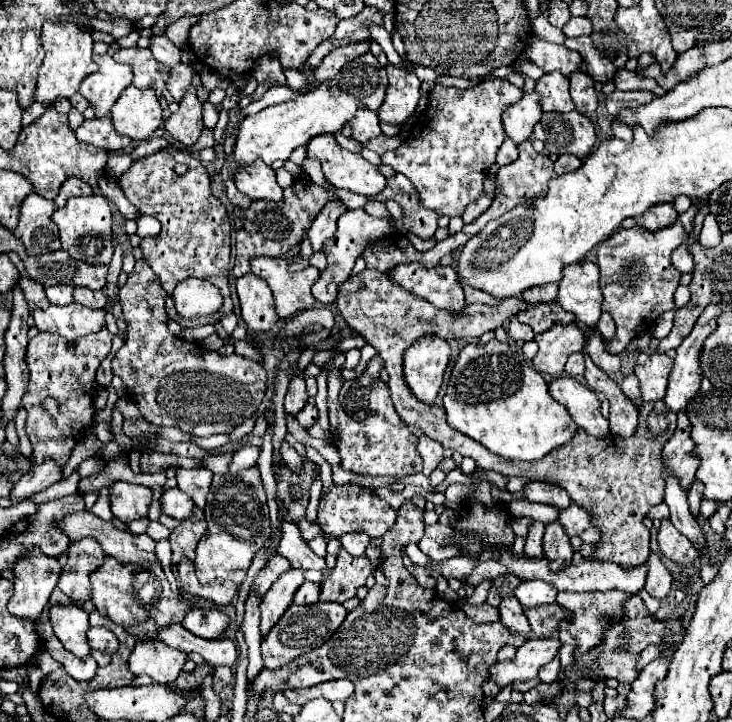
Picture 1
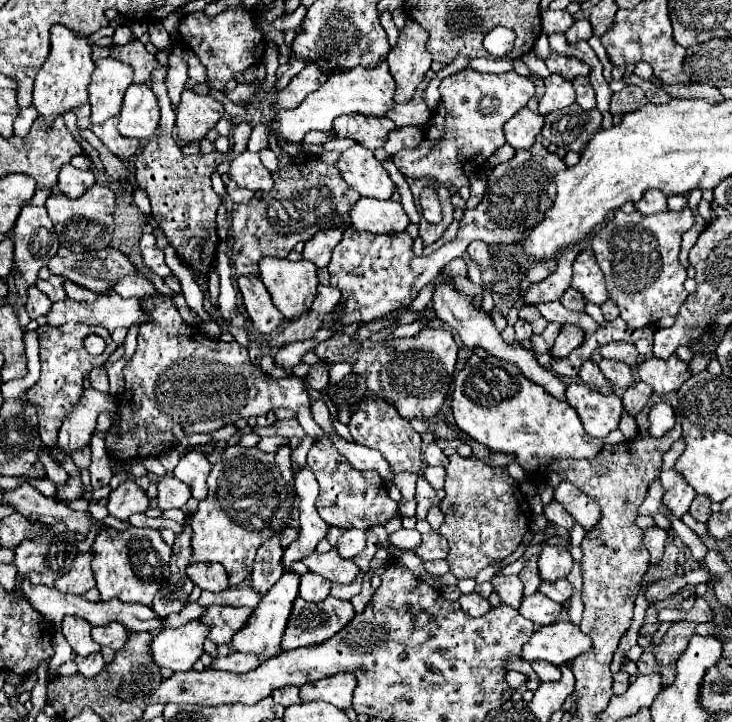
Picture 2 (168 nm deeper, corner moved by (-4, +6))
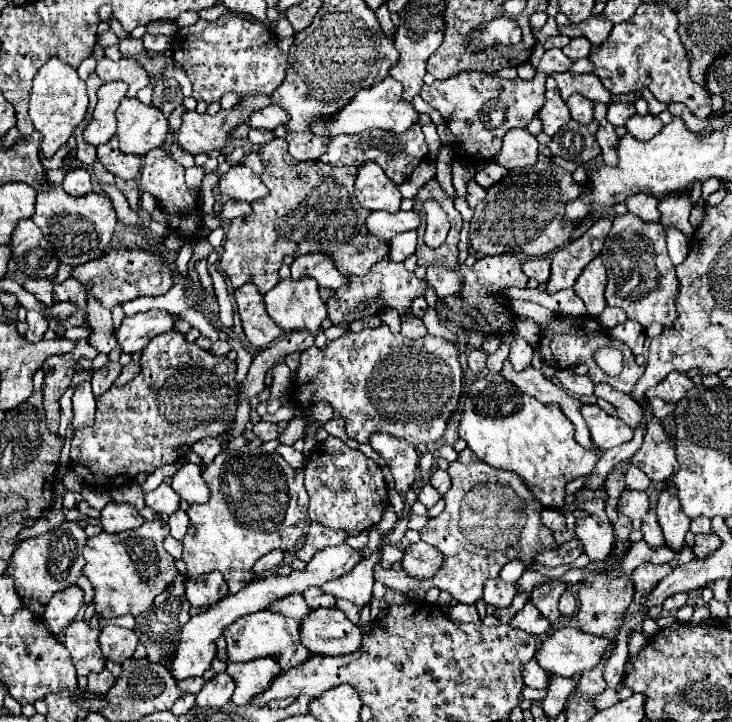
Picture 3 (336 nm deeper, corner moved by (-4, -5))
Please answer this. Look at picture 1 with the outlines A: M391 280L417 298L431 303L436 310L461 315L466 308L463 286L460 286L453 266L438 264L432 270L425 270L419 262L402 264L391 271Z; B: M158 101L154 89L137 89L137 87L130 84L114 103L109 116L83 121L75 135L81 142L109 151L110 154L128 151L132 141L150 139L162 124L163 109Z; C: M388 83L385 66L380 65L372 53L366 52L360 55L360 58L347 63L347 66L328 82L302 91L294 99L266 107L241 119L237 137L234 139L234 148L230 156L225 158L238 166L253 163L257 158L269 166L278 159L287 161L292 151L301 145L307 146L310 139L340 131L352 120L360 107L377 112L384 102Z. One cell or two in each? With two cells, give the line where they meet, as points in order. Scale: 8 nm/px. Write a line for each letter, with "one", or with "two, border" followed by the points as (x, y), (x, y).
A: one
B: two, border (110, 115), (113, 128), (118, 133), (126, 135), (133, 140)
C: one

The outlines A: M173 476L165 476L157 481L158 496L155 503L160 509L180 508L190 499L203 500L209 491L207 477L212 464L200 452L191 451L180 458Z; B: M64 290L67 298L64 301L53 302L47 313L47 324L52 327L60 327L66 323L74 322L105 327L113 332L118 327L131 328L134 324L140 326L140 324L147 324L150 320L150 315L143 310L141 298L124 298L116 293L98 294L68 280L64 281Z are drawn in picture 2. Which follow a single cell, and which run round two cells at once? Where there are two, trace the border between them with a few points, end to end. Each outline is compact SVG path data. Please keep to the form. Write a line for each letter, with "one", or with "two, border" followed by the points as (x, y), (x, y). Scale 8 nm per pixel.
A: two, border (172, 476), (181, 480), (188, 487), (191, 495)
B: two, border (100, 296), (91, 302), (67, 298)

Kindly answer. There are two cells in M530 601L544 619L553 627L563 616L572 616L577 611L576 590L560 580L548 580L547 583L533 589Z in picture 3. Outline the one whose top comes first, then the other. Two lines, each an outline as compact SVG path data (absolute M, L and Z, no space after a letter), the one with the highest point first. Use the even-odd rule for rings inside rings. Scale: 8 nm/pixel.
M556 579L548 580L547 583L532 591L530 601L538 608L551 627L558 624L562 618L559 612L559 598L567 587L567 584Z
M567 587L566 591L562 593L559 598L559 612L561 616L572 616L577 611L577 595L576 590Z

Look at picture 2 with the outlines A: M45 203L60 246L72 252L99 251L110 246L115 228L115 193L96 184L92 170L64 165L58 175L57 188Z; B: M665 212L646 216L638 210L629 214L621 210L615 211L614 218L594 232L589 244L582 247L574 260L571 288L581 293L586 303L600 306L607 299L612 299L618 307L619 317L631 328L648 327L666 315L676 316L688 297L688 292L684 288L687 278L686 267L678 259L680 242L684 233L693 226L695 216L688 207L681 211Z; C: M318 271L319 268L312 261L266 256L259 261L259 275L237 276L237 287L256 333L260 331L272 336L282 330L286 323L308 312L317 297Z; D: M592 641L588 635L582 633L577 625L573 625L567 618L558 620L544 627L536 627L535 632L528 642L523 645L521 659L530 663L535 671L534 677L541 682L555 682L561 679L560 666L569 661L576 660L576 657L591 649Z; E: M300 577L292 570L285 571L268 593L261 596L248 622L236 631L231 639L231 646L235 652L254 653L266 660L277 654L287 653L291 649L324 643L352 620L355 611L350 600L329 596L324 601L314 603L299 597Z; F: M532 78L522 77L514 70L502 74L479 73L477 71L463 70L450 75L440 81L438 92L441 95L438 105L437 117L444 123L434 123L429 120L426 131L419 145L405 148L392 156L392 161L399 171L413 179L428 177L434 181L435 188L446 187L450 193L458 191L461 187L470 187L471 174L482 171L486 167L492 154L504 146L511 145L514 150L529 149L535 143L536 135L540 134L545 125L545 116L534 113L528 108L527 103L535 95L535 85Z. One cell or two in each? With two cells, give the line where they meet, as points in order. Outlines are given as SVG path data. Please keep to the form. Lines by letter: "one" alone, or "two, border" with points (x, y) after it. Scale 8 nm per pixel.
A: two, border (95, 184), (75, 198), (69, 197), (56, 189)
B: two, border (589, 243), (595, 261), (604, 275), (605, 289), (609, 297)
C: two, border (259, 275), (265, 289), (271, 296), (273, 304), (286, 322)
D: two, border (530, 663), (533, 660), (543, 659), (559, 666)
E: two, border (298, 595), (292, 603), (291, 611), (282, 633), (280, 641), (281, 652)
F: two, border (526, 106), (520, 108), (503, 125), (502, 132), (507, 143)

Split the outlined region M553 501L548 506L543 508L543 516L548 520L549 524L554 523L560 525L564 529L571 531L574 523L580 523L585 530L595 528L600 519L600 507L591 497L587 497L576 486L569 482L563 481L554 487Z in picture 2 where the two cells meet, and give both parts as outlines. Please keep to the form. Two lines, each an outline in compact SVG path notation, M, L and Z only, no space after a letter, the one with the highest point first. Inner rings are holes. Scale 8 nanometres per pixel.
M563 481L554 487L554 501L564 506L564 509L580 523L585 530L595 528L600 519L600 507L591 497L587 497L576 486Z
M553 500L548 506L544 506L543 508L543 516L548 520L549 524L554 523L555 525L560 525L560 527L571 531L572 527L574 527L574 523L577 523L574 517L557 501Z

